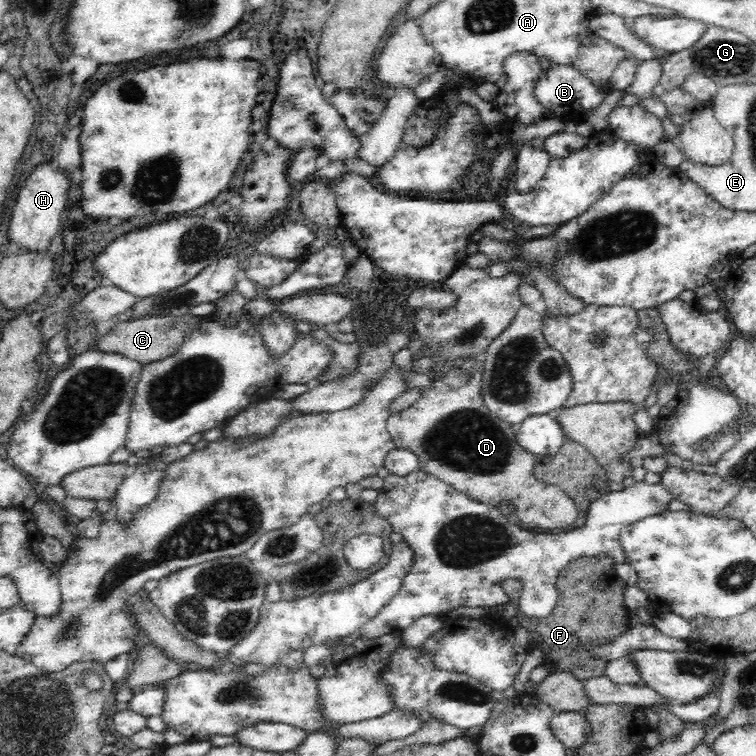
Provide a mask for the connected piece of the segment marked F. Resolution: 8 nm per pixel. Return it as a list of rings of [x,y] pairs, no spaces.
[[[608,555],[576,558],[564,567],[556,580],[558,598],[549,616],[529,618],[520,609],[516,612],[515,618],[520,626],[529,632],[531,647],[543,652],[545,659],[541,664],[549,673],[569,672],[583,681],[586,678],[602,678],[604,675],[611,660],[590,654],[590,648],[610,646],[631,628],[631,610],[624,603],[627,584],[616,573],[616,564],[616,559]]]

